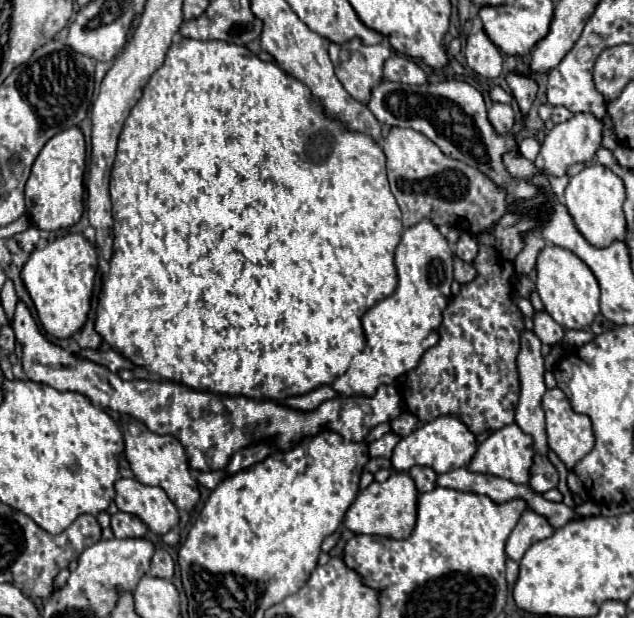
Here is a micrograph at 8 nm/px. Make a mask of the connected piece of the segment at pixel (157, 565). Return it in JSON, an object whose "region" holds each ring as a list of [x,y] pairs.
{"region":[[[163,548],[155,550],[153,560],[151,560],[151,570],[149,570],[149,574],[151,574],[151,576],[157,576],[157,578],[171,578],[173,572],[175,572],[175,562],[173,562],[173,558],[169,556],[169,552],[165,552]]]}

